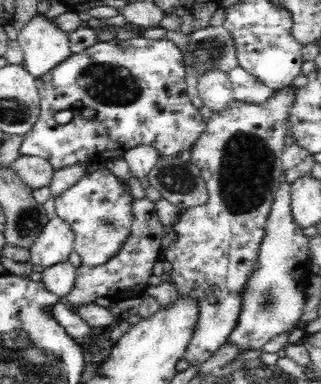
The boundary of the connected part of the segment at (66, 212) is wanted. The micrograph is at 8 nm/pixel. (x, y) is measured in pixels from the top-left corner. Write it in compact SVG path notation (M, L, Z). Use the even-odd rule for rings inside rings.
M104 167L86 173L80 180L68 188L62 196L56 196L54 206L58 218L61 218L75 234L74 251L81 258L81 268L97 267L106 264L116 253L126 238L130 236L132 228L132 196L129 186Z

